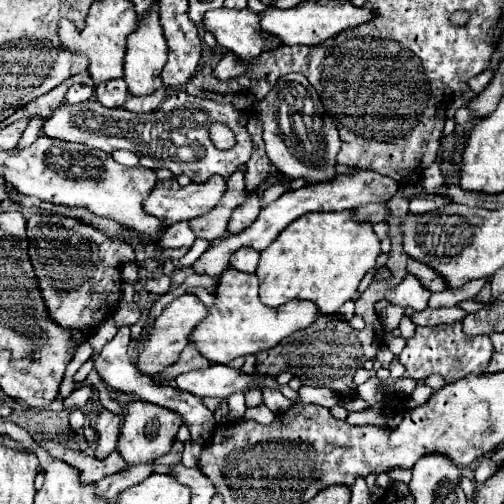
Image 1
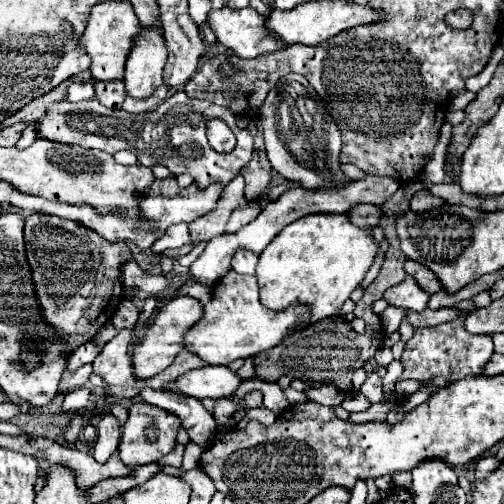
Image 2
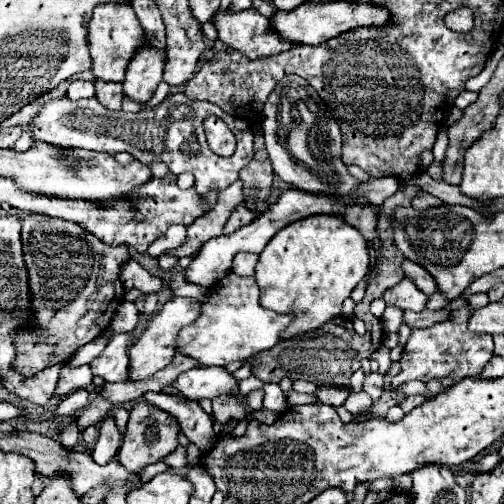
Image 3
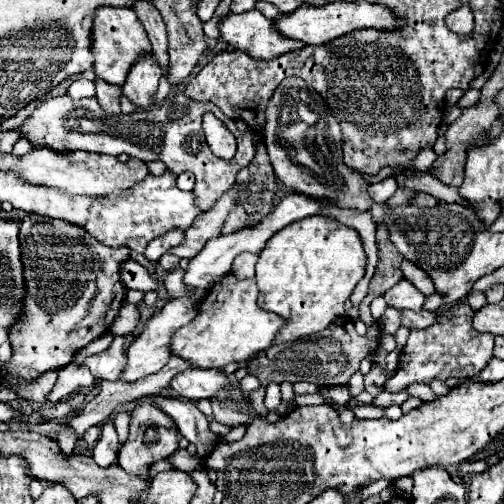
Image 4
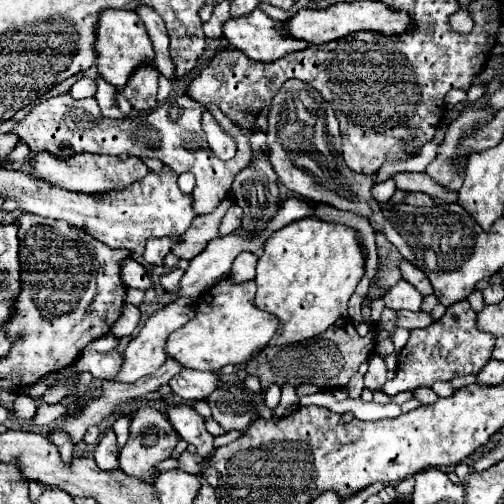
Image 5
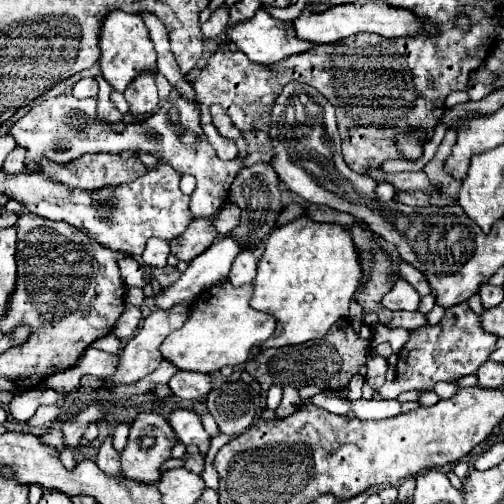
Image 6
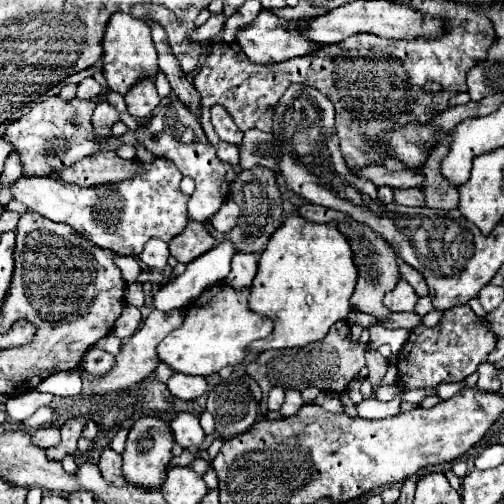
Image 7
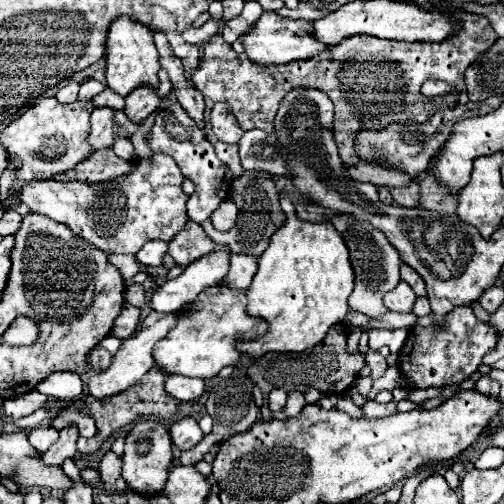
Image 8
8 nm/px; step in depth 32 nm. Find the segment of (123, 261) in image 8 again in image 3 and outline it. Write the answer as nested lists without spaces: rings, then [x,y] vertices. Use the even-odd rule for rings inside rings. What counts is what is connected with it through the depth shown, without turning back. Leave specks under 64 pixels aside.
[[[128,260],[124,266],[122,266],[122,274],[120,274],[120,280],[122,284],[130,290],[130,288],[136,288],[144,294],[150,294],[150,292],[160,292],[160,288],[164,286],[164,282],[156,276],[152,276],[148,270],[144,270],[136,260]]]

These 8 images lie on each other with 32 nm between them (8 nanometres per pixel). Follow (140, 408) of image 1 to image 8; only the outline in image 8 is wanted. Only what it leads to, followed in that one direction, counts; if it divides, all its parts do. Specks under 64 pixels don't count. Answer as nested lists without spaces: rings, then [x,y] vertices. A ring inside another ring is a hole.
[[[138,422],[134,430],[126,436],[122,462],[122,478],[128,488],[132,488],[132,492],[162,492],[168,478],[168,470],[172,466],[172,442],[168,430],[158,422]]]

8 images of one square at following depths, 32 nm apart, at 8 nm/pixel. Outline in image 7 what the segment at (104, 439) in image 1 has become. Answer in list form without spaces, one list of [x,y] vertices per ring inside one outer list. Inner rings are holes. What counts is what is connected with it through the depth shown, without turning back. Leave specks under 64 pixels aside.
[[[106,448],[102,452],[98,468],[100,468],[104,480],[108,480],[112,484],[126,484],[126,480],[122,476],[122,456],[116,454],[112,448]]]

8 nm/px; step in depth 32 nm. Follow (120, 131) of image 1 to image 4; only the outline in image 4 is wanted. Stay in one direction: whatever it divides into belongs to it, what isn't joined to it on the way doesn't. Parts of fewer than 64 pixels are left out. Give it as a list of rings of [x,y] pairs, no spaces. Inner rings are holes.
[[[68,94],[50,98],[42,102],[18,128],[20,136],[30,140],[32,146],[46,146],[56,152],[74,152],[74,150],[86,150],[86,152],[102,152],[102,154],[130,154],[134,158],[140,158],[142,162],[150,160],[162,160],[168,170],[174,174],[190,170],[196,176],[196,204],[200,212],[208,212],[220,196],[228,188],[232,188],[236,174],[250,164],[254,158],[252,148],[252,132],[248,132],[248,138],[240,138],[240,146],[236,150],[236,156],[232,160],[222,160],[212,154],[212,150],[206,144],[204,130],[202,130],[202,114],[214,112],[220,114],[220,108],[214,104],[200,104],[190,100],[186,94],[174,94],[166,98],[164,102],[156,104],[154,108],[138,110],[124,116],[108,116],[100,108],[96,98],[82,98],[72,100]]]

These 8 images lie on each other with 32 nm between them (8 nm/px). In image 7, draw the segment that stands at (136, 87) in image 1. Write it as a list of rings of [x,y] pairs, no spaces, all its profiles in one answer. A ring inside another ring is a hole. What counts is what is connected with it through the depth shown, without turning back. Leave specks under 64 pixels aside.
[[[142,80],[136,86],[132,86],[124,98],[126,98],[128,114],[132,114],[138,120],[150,116],[156,110],[156,106],[160,104],[156,86],[150,80]]]

